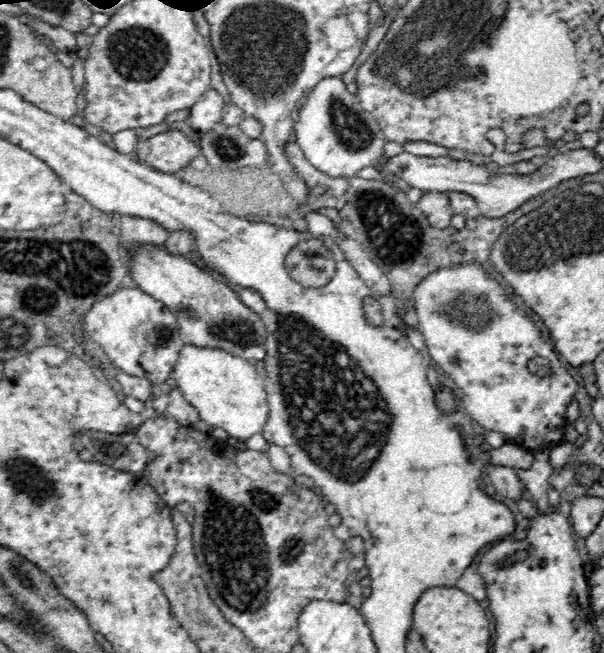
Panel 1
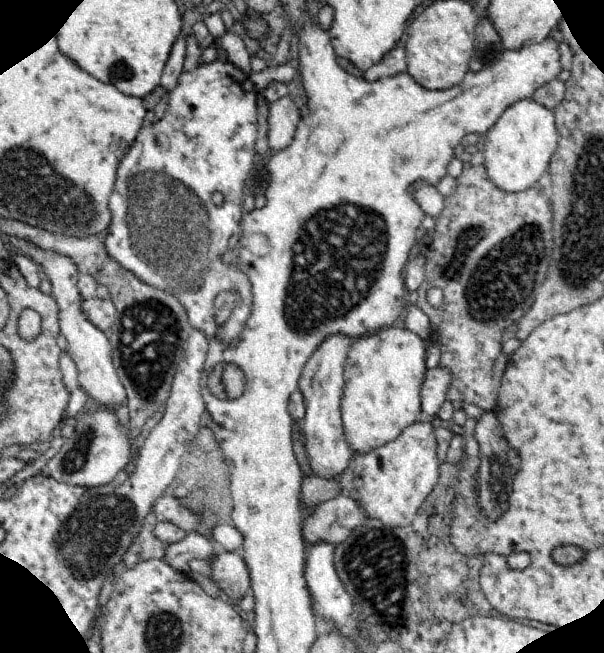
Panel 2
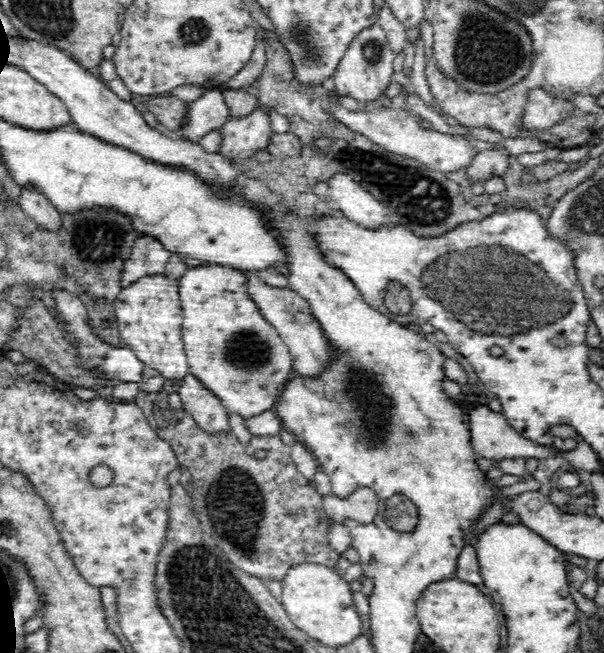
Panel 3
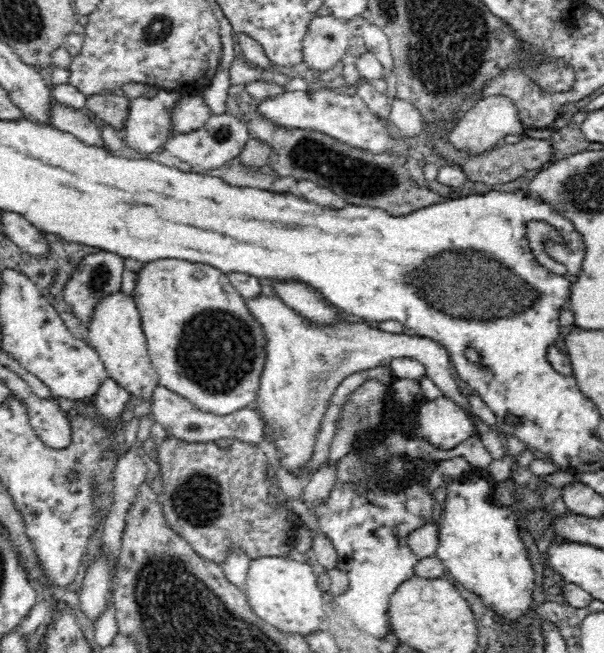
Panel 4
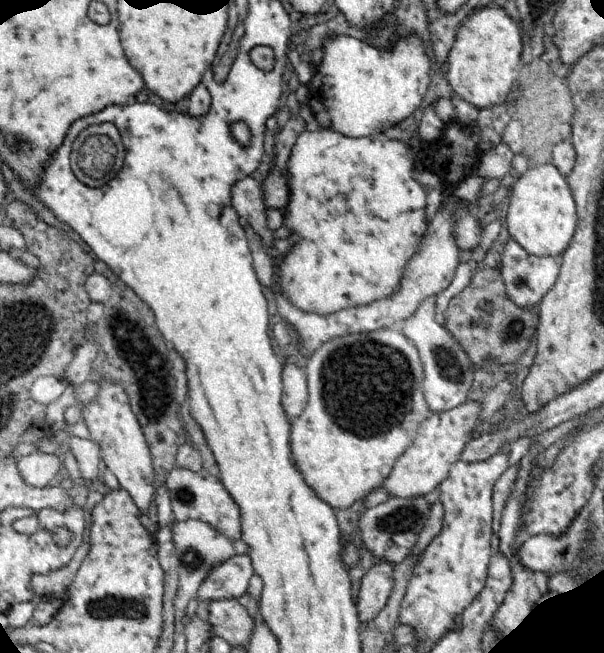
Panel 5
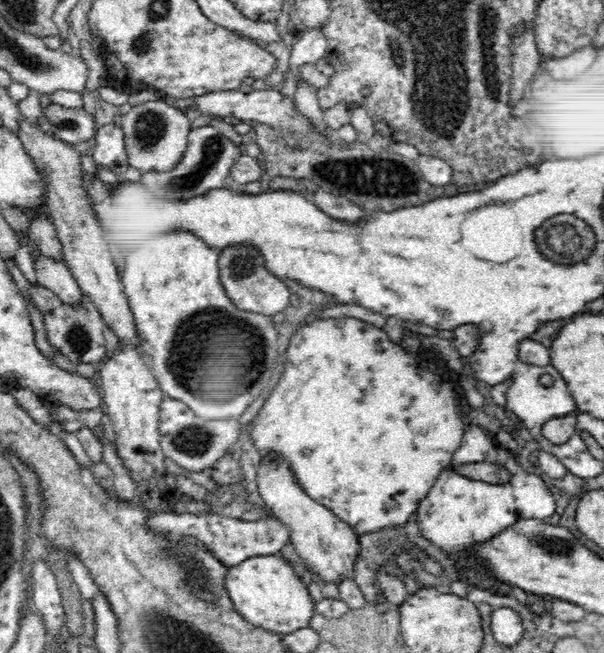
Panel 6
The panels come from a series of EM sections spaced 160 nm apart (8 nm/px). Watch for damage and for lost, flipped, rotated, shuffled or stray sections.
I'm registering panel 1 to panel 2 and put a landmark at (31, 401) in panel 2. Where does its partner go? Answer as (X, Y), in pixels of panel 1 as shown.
(405, 91)

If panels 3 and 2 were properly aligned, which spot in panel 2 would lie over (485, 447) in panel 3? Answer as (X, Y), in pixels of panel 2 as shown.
(294, 135)

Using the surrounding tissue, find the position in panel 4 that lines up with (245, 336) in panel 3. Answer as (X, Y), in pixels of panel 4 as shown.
(214, 335)

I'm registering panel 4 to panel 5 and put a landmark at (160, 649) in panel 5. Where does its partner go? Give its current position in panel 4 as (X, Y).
(102, 36)

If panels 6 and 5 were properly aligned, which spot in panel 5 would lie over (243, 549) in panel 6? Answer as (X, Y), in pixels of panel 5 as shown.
(520, 265)

